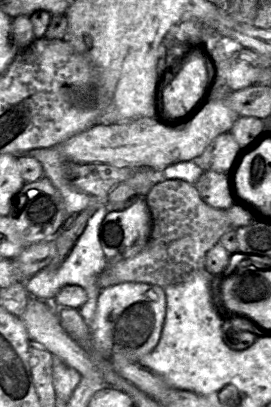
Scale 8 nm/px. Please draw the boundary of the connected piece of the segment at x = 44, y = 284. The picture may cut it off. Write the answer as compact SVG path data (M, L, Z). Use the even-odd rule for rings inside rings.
M100 207L89 219L84 232L81 234L69 255L60 264L50 264L32 277L24 281L24 286L30 296L51 302L57 292L64 286L75 285L82 287L87 294L86 303L78 310L89 325L94 318L97 302L102 289L98 285L98 277L107 267L107 258L99 239L99 229L107 215L107 207Z

